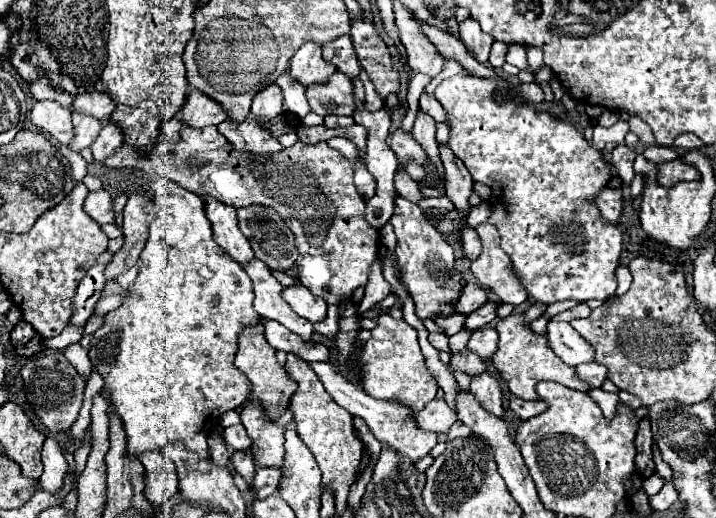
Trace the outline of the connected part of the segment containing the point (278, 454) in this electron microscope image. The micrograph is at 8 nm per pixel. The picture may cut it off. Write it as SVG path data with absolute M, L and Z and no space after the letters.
M246 401L240 417L242 417L242 425L248 431L248 437L252 439L250 455L254 459L254 465L256 467L274 467L284 473L284 469L282 469L284 427L276 425L274 421L268 421L264 417L258 401Z

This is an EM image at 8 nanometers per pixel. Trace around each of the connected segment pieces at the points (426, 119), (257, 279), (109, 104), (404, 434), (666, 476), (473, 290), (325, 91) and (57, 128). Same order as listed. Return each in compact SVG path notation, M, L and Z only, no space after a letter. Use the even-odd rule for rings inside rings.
M420 111L416 115L412 137L422 145L422 149L430 157L430 161L434 161L434 169L438 169L438 173L442 173L442 161L438 157L440 147L438 147L438 141L436 141L436 121L430 115Z
M260 259L248 261L246 265L242 265L242 269L248 273L248 277L254 283L254 309L262 319L276 319L278 323L282 323L284 327L288 327L290 331L294 331L296 335L300 335L304 341L312 339L312 323L306 321L304 317L298 317L292 307L282 299L280 291L282 285L272 277L270 269L266 263L262 263Z
M84 93L74 99L72 111L88 113L96 119L106 119L114 111L114 101L106 93Z
M312 361L310 363L312 371L318 375L318 379L322 381L322 385L326 387L326 391L332 395L332 399L342 405L344 409L348 409L352 415L360 415L368 427L372 429L374 437L382 443L382 445L388 445L392 447L396 453L400 453L402 457L408 457L410 461L418 461L422 459L424 455L430 453L430 449L436 445L436 433L426 433L426 431L420 431L416 427L416 421L414 419L408 419L406 413L410 413L410 409L398 405L398 403L392 403L392 401L378 401L370 395L364 393L364 389L358 389L358 385L346 381L342 377L342 373L338 373L338 369L332 365L332 363L324 363L324 361Z
M655 442L653 443L652 447L653 461L656 466L656 473L658 473L658 475L660 475L660 477L662 477L662 479L664 479L665 482L668 482L672 479L672 470L670 466L663 461Z
M468 283L468 285L462 289L462 295L460 295L458 305L456 305L454 309L456 309L456 313L468 315L468 313L476 311L478 307L482 307L484 303L486 303L486 293L484 293L484 289L482 289L480 285L476 285L476 283Z
M334 73L328 83L306 89L308 103L318 115L354 115L354 83L344 73Z
M36 101L30 111L30 121L62 145L68 145L72 139L72 113L56 101Z

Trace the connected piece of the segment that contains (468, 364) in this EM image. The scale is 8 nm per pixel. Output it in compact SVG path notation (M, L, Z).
M462 351L462 353L458 353L458 355L454 355L454 357L450 359L448 369L450 369L452 373L462 371L462 373L466 373L466 375L470 375L470 377L476 377L478 373L482 373L482 371L486 369L486 365L484 365L482 359L478 359L478 355L474 355L474 353L470 353L470 351Z

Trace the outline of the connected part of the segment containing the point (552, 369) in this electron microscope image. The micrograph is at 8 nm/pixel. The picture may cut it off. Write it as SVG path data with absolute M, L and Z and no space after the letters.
M510 315L496 325L496 331L500 333L500 343L498 343L498 351L492 357L492 365L498 371L500 379L508 385L510 393L514 393L516 397L522 397L522 399L536 399L534 385L538 381L556 381L560 385L566 385L566 387L578 389L578 391L590 389L588 383L580 381L574 375L574 367L570 367L570 365L562 363L558 357L554 357L544 335L532 333L532 329L528 325L524 325L524 321L514 321L514 319L522 319L522 315Z

